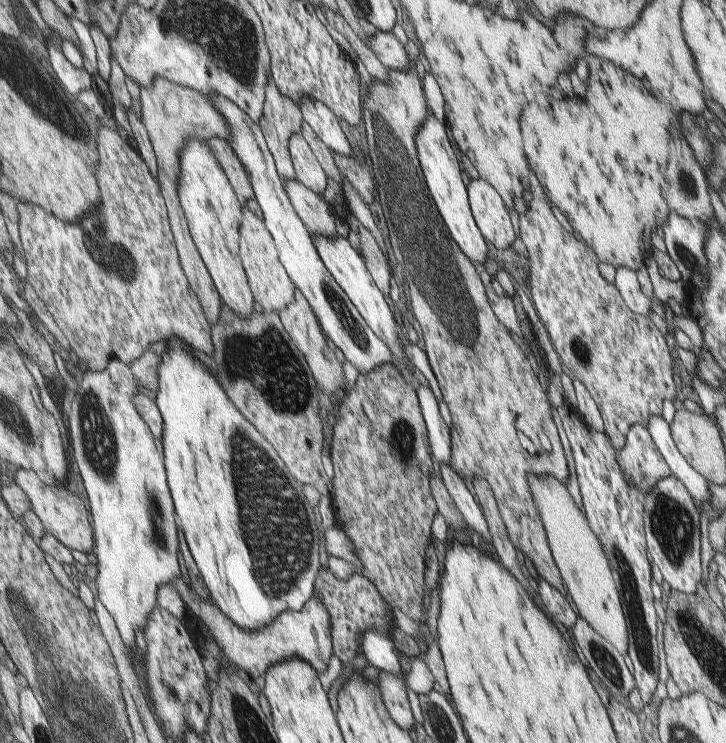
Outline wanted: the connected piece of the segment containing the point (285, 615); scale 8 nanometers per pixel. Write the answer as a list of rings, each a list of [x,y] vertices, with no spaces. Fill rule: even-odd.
[[[181,577],[171,585],[180,594],[189,613],[187,620],[191,621],[191,626],[195,626],[195,632],[198,635],[201,632],[196,631],[196,622],[199,621],[197,628],[200,628],[200,624],[206,628],[207,636],[215,642],[222,654],[227,656],[228,662],[244,670],[253,680],[261,676],[272,664],[295,657],[304,659],[317,672],[323,672],[327,668],[327,662],[332,654],[329,615],[325,612],[323,604],[317,600],[315,590],[313,596],[303,604],[299,612],[285,610],[263,628],[249,631],[237,626],[213,600],[203,600],[193,590],[193,586],[190,583],[186,584]]]

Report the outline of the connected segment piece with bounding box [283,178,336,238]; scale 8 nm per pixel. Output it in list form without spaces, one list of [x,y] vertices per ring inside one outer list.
[[[294,178],[284,181],[283,184],[285,194],[287,194],[295,214],[305,225],[307,232],[312,236],[323,235],[327,238],[333,238],[336,234],[333,214],[325,206],[320,195],[316,195]]]

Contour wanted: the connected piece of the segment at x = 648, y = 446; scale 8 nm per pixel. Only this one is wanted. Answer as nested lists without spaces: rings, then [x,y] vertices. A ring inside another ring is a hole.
[[[640,424],[633,425],[625,434],[625,444],[616,450],[616,459],[625,482],[633,484],[641,494],[670,475],[667,463],[653,444],[646,427]]]

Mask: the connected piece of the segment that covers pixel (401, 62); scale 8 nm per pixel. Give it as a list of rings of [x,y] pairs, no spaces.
[[[376,31],[368,39],[369,50],[375,54],[375,58],[388,68],[405,70],[409,65],[409,57],[404,46],[399,43],[392,32]]]

